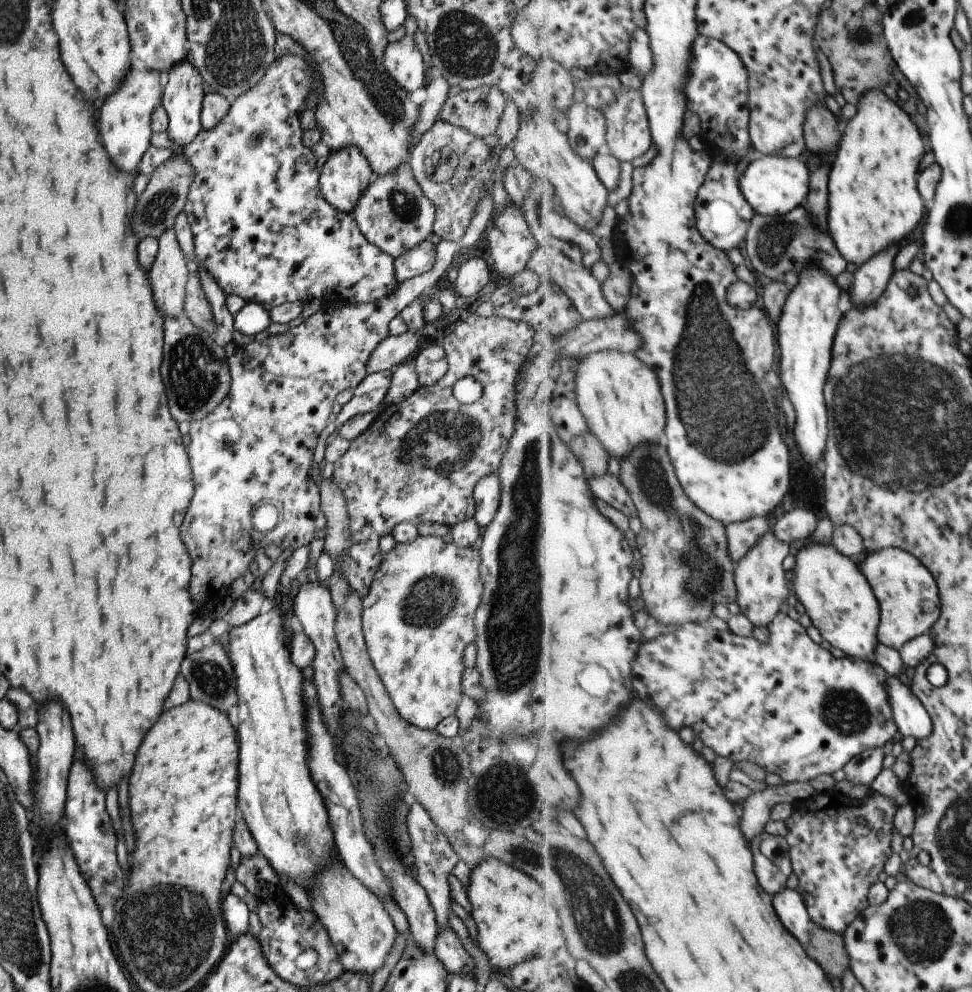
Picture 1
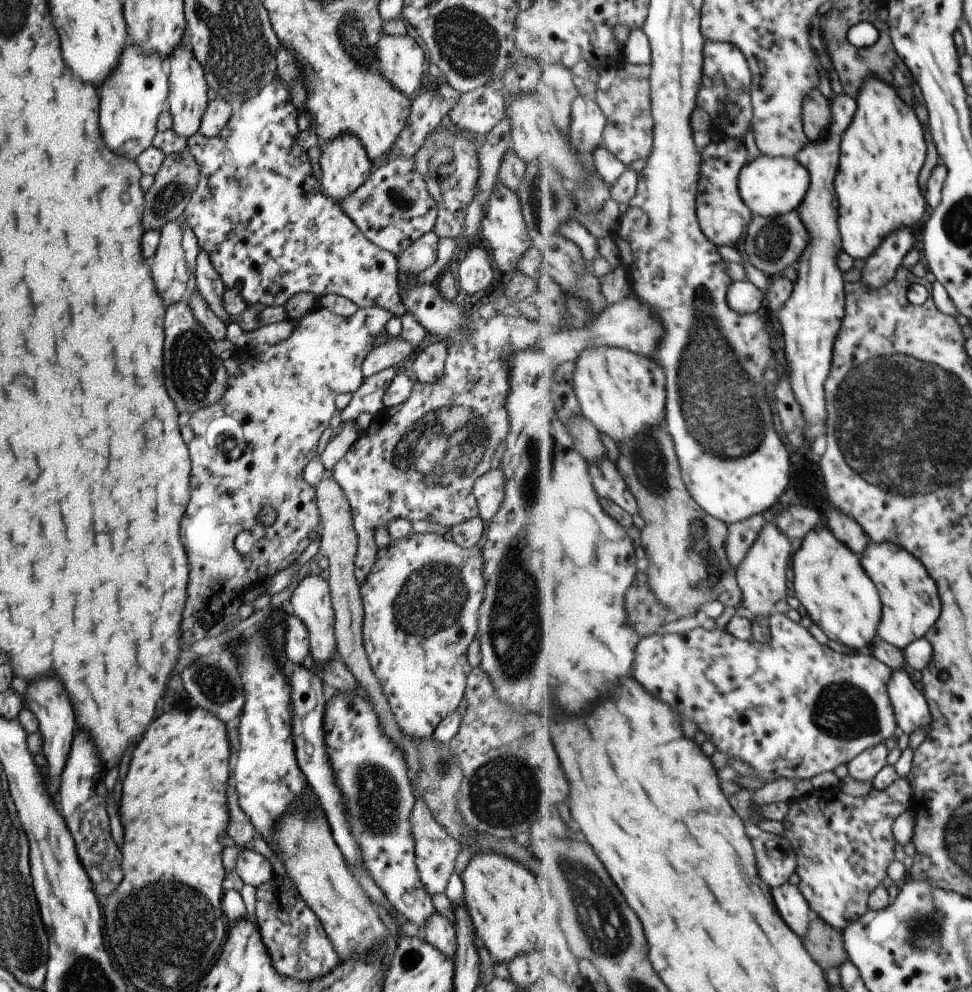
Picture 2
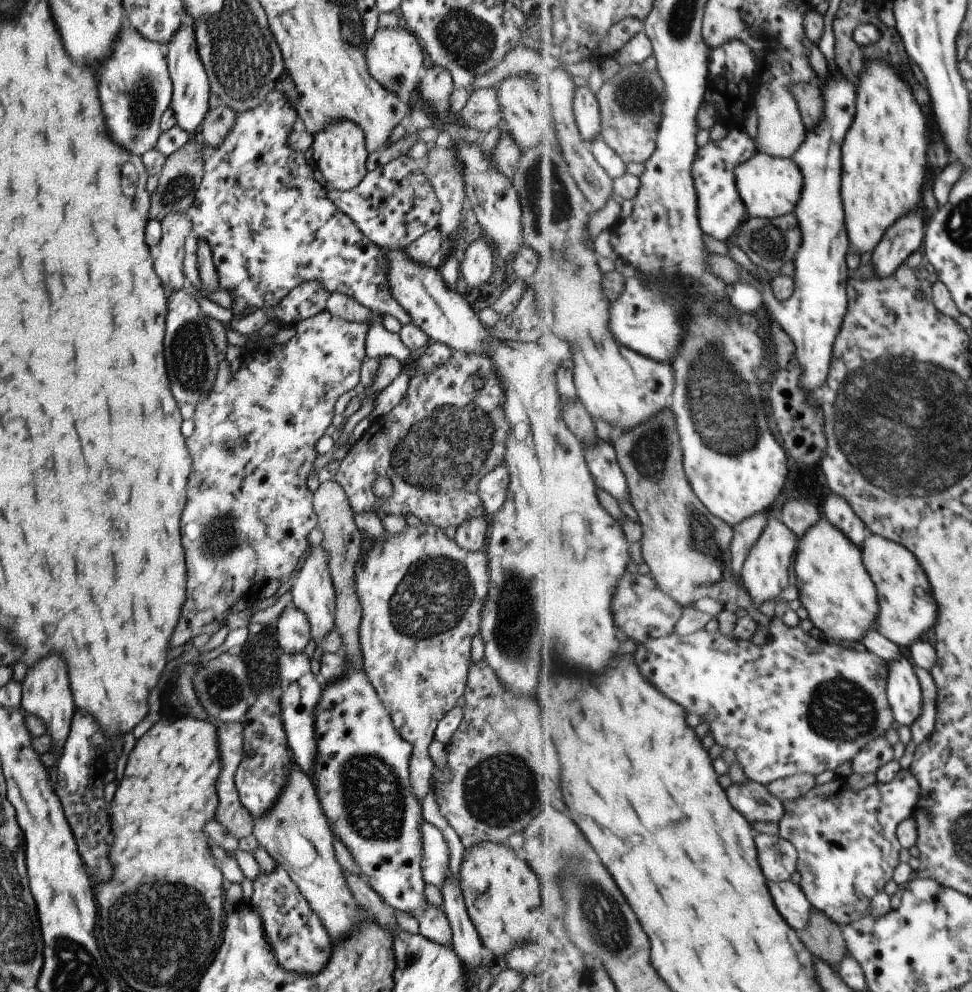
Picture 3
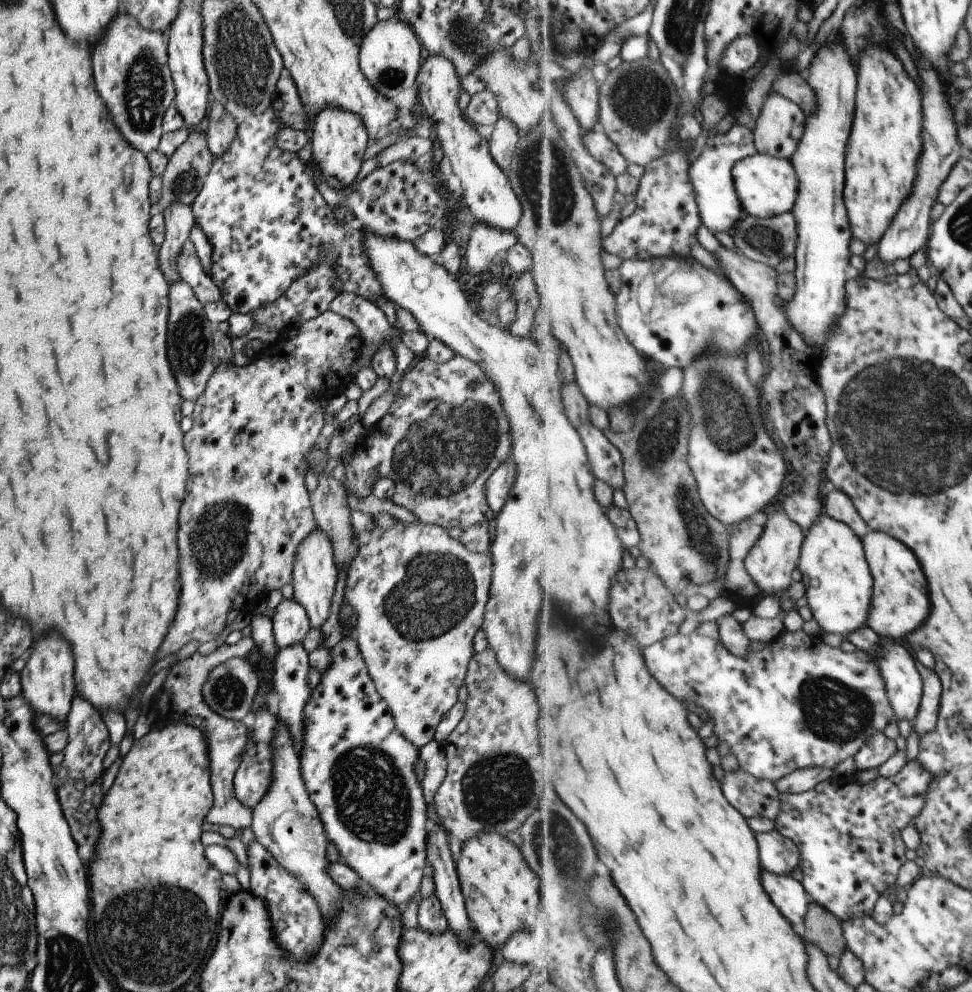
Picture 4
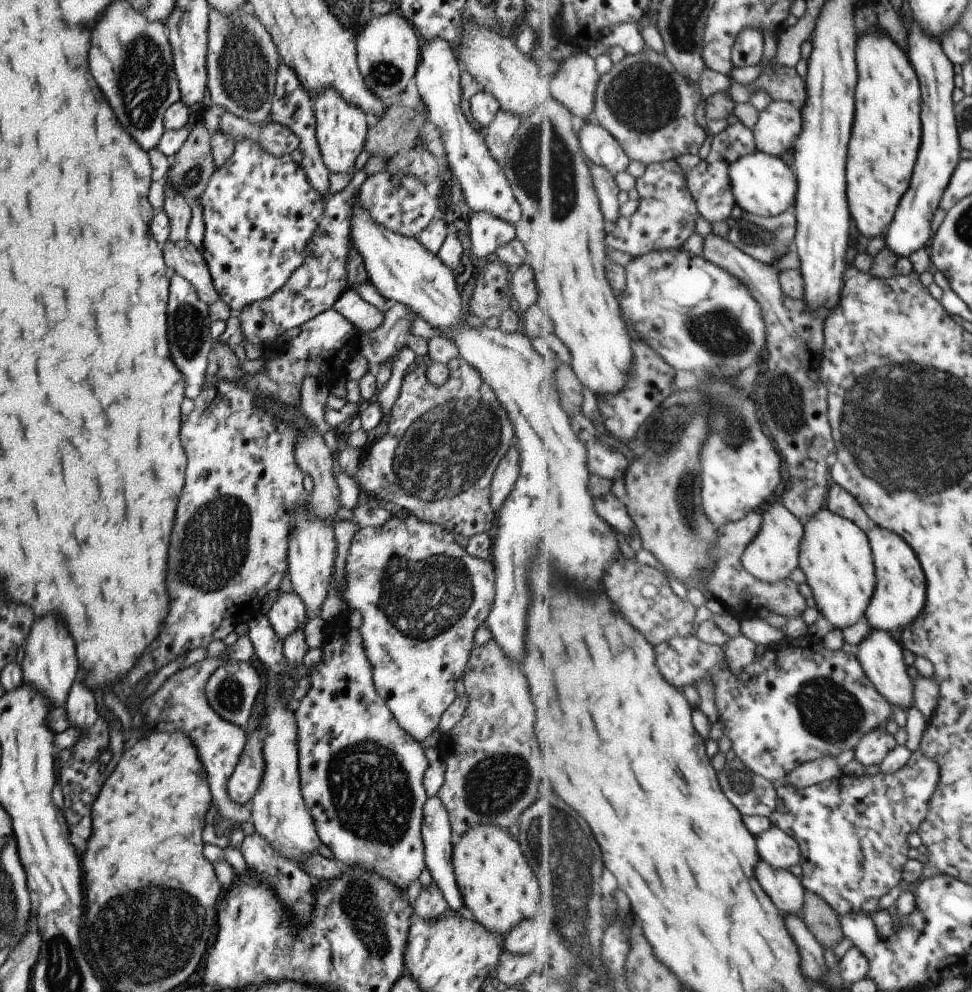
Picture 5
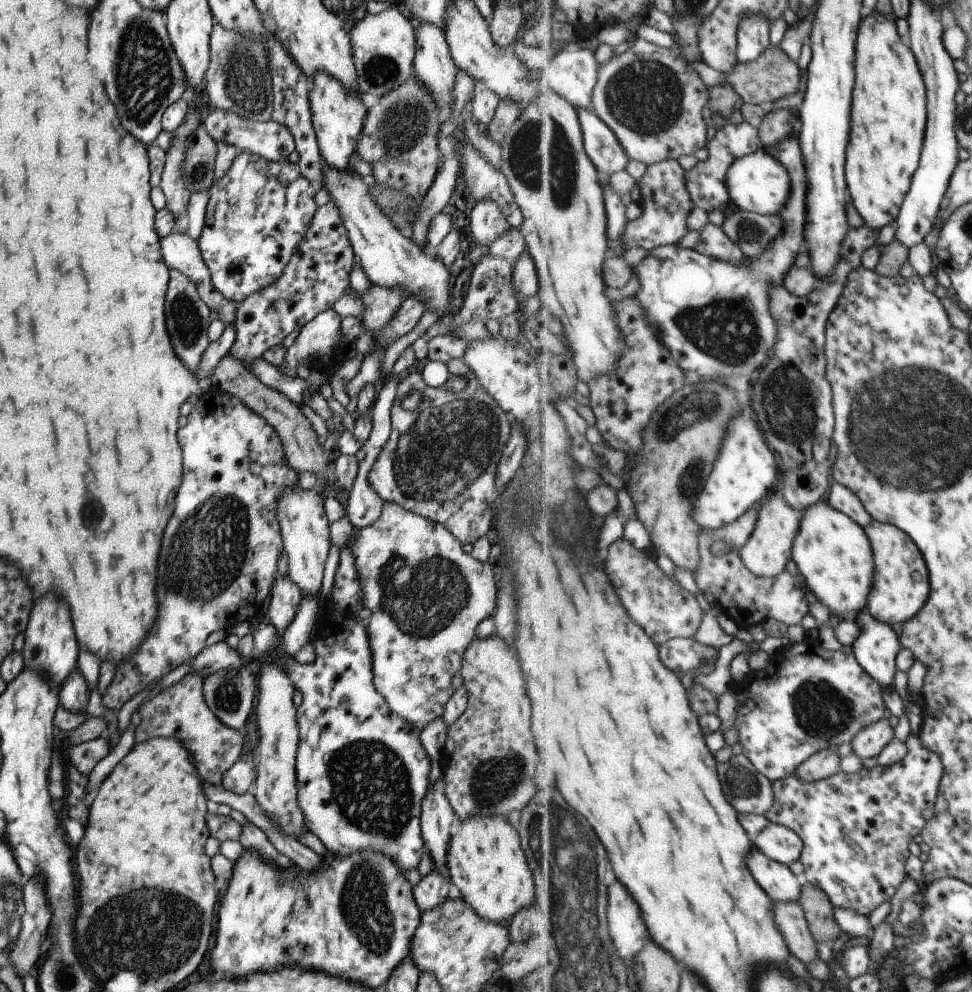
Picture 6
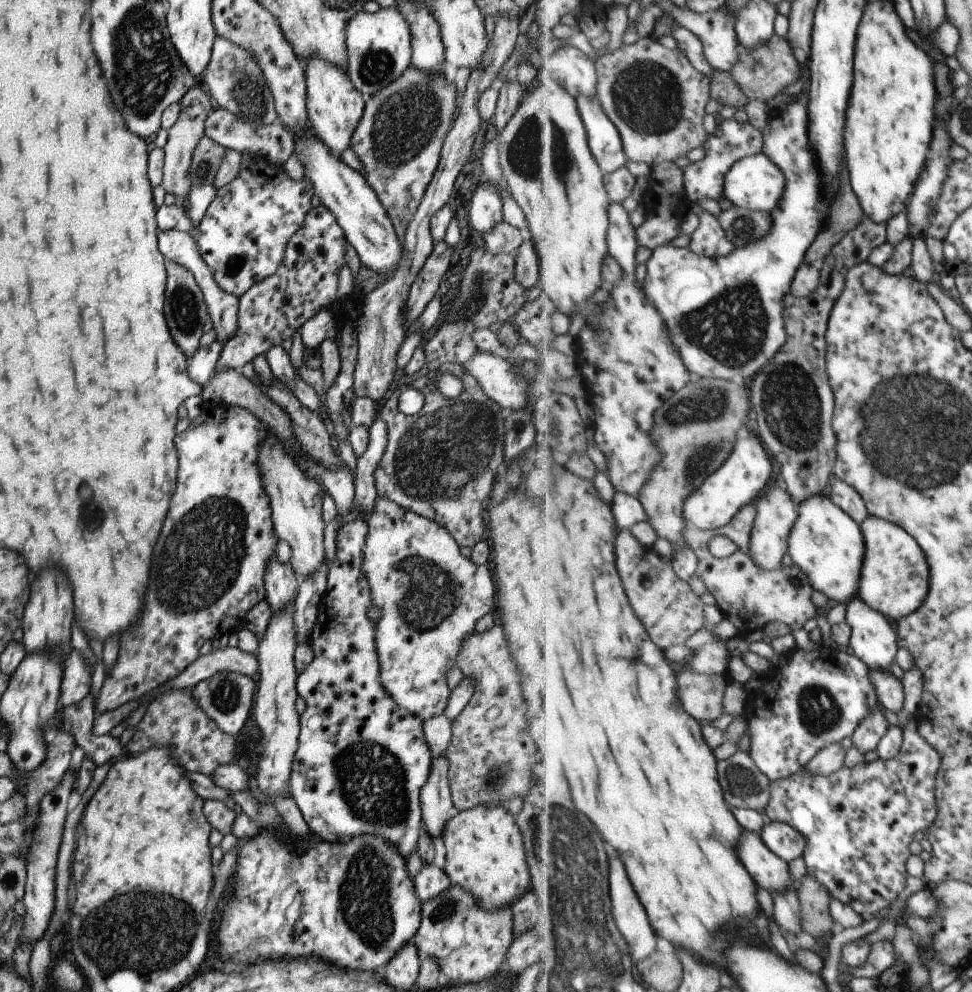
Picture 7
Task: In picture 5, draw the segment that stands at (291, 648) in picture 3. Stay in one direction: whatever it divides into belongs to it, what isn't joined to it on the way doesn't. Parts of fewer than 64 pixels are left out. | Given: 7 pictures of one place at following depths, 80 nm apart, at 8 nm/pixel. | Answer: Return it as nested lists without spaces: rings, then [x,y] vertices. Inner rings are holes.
[[[278,591],[274,603],[268,610],[266,616],[279,639],[283,640],[295,629],[305,625],[307,622],[306,610],[303,602],[295,591]]]

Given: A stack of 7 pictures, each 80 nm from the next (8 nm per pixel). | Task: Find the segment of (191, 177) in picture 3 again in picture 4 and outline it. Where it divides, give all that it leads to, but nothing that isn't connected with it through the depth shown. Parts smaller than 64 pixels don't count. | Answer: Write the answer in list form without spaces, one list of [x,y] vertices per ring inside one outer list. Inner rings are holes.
[[[195,127],[188,131],[183,144],[177,147],[177,150],[168,157],[168,161],[162,175],[161,192],[157,204],[162,210],[170,202],[182,202],[184,205],[191,205],[195,200],[197,193],[201,190],[201,185],[209,172],[212,154],[206,145],[205,132],[201,127]]]

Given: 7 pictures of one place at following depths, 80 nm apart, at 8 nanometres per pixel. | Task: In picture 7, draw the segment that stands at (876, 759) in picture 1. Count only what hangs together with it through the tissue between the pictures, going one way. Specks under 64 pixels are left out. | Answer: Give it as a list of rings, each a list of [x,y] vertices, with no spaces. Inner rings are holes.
[[[879,708],[861,721],[851,737],[853,745],[863,754],[871,752],[880,745],[881,739],[885,736],[885,733],[888,733],[889,727],[883,709]]]

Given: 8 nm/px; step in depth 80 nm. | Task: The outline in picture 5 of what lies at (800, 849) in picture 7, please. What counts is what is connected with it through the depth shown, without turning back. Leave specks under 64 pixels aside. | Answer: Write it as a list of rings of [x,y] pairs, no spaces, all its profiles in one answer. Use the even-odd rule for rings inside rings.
[[[773,825],[756,839],[760,858],[773,868],[787,869],[800,864],[802,851],[799,841],[781,827]]]

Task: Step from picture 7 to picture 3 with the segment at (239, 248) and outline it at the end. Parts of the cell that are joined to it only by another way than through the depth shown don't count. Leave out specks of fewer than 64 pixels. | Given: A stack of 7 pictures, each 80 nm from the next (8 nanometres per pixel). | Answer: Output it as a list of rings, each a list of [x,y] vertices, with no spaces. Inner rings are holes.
[[[277,86],[269,94],[266,94],[266,97],[256,107],[236,116],[232,129],[218,147],[207,146],[201,140],[198,142],[202,146],[202,157],[204,160],[203,176],[193,197],[193,202],[185,212],[190,218],[193,234],[197,238],[203,239],[212,250],[212,261],[217,275],[218,288],[229,293],[232,300],[230,311],[233,316],[241,316],[257,308],[266,310],[276,305],[297,284],[307,282],[308,280],[318,280],[328,293],[339,293],[350,296],[353,300],[359,302],[359,304],[378,312],[381,316],[387,313],[395,317],[402,326],[411,323],[410,316],[399,306],[399,303],[388,291],[386,281],[388,266],[381,250],[349,220],[348,216],[345,216],[340,210],[337,210],[336,206],[331,204],[331,201],[326,197],[325,188],[320,187],[313,179],[313,167],[305,160],[303,153],[291,150],[286,145],[287,135],[296,129],[297,126],[298,118],[296,109],[289,104],[286,96]]]

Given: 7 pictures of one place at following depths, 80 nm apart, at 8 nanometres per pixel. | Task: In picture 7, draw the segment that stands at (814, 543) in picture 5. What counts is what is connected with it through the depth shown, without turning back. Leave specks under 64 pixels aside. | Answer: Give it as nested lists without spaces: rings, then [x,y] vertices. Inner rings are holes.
[[[827,494],[809,497],[799,505],[800,516],[797,517],[796,524],[793,525],[789,535],[788,552],[793,562],[802,568],[802,572],[809,578],[817,592],[825,594],[829,599],[836,600],[837,603],[847,604],[852,598],[859,597],[861,571],[866,553],[864,531],[860,527],[860,523],[846,510],[837,506]]]

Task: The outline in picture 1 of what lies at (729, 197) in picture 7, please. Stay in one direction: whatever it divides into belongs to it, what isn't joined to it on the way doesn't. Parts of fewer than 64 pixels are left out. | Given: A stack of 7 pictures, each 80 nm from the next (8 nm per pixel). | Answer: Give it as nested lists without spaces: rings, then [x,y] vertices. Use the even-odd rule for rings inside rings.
[[[764,155],[752,161],[740,175],[740,189],[757,215],[782,217],[797,207],[806,207],[811,188],[811,170],[801,158]]]

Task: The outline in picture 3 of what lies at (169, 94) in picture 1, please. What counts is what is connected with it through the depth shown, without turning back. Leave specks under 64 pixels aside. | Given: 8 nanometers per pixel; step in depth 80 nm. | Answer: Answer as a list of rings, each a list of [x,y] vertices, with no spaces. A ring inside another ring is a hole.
[[[185,15],[185,20],[168,40],[166,44],[166,67],[172,82],[170,107],[176,118],[176,126],[181,127],[187,134],[196,135],[199,124],[209,110],[207,98],[210,95],[210,86],[196,51],[194,28],[191,24],[192,21],[189,16]]]

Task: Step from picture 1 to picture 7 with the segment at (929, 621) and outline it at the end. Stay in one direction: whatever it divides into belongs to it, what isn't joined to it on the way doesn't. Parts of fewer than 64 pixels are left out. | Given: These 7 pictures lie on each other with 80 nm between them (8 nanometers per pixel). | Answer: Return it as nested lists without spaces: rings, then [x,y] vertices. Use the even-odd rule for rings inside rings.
[[[870,515],[865,522],[860,523],[860,527],[864,531],[866,553],[861,571],[859,596],[875,610],[896,621],[901,617],[907,617],[909,613],[916,611],[923,604],[929,592],[929,566],[923,554],[924,550],[917,539],[909,534],[909,531],[888,519]]]

